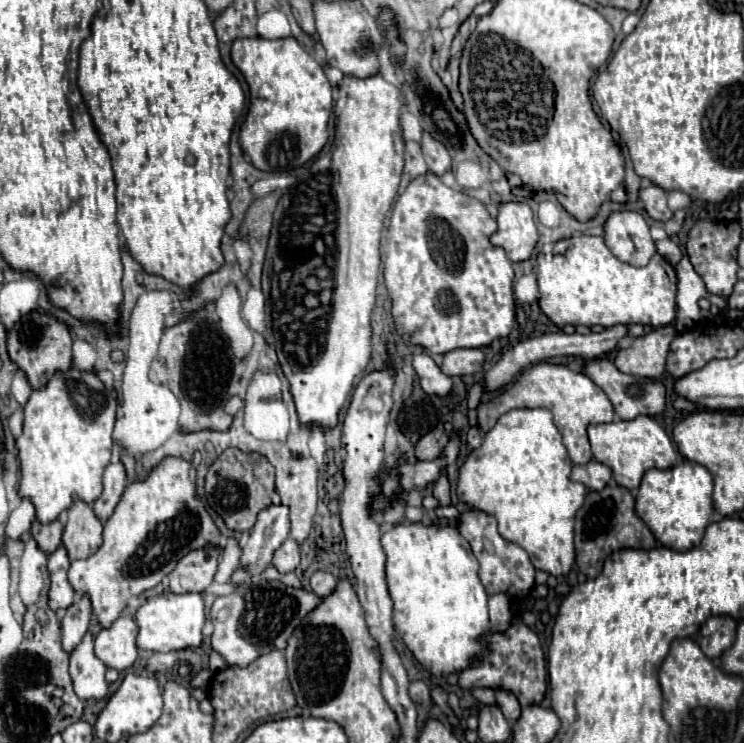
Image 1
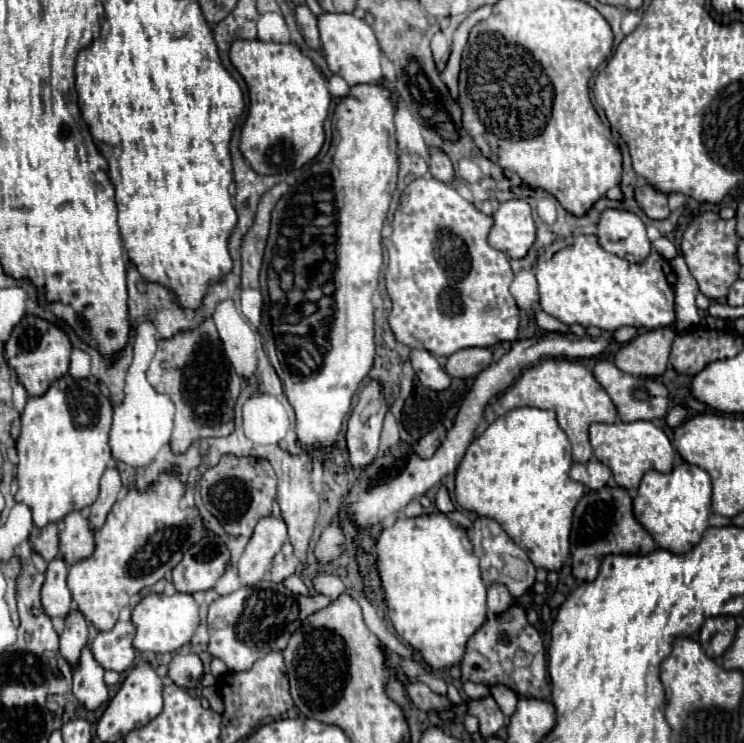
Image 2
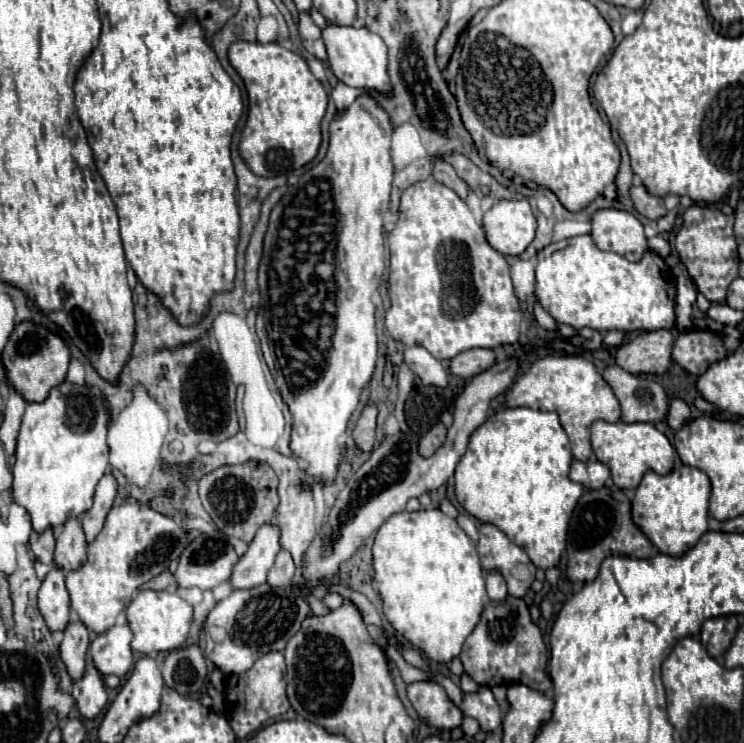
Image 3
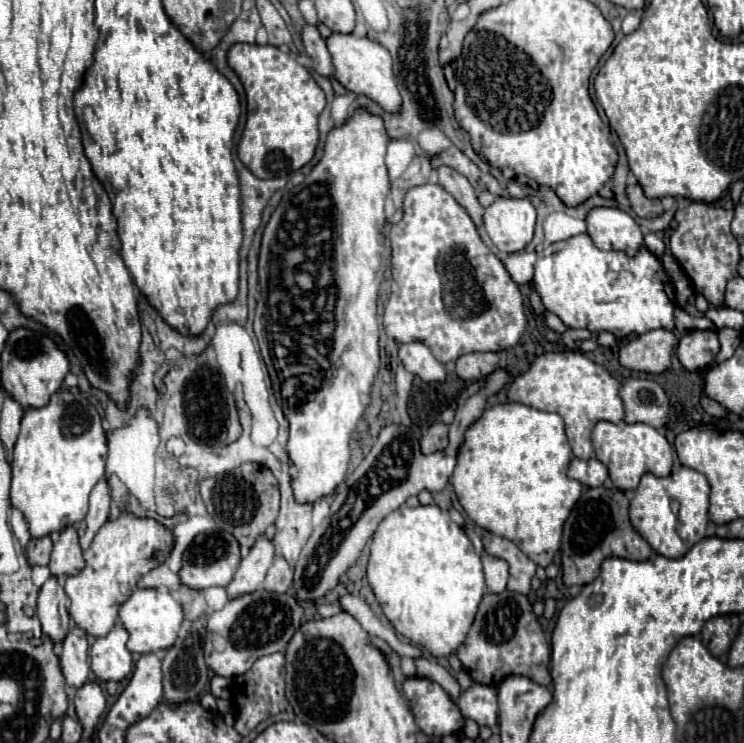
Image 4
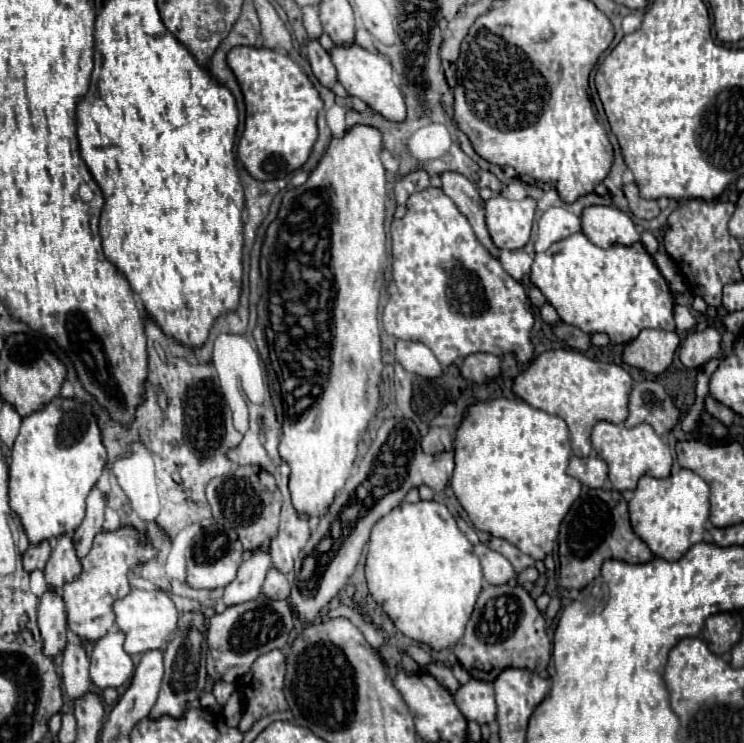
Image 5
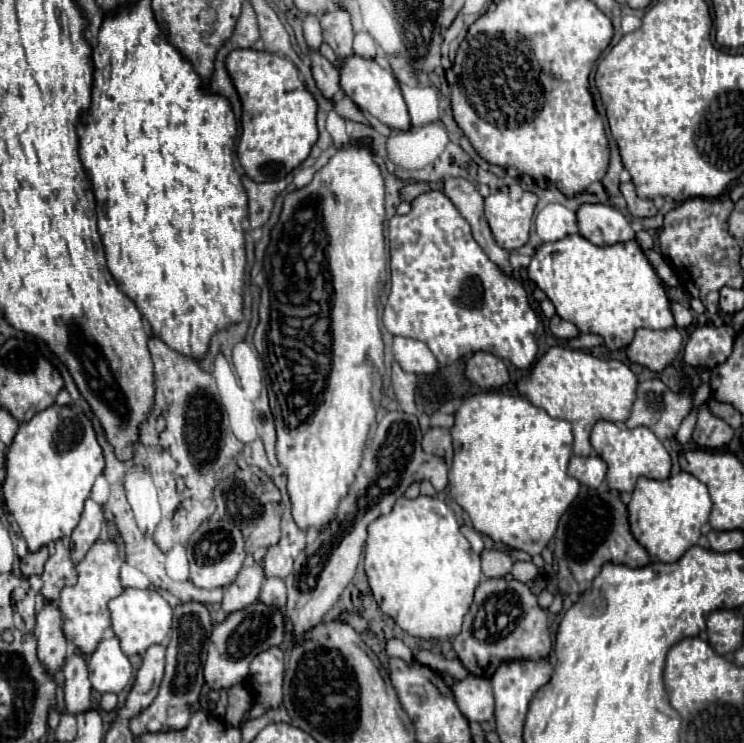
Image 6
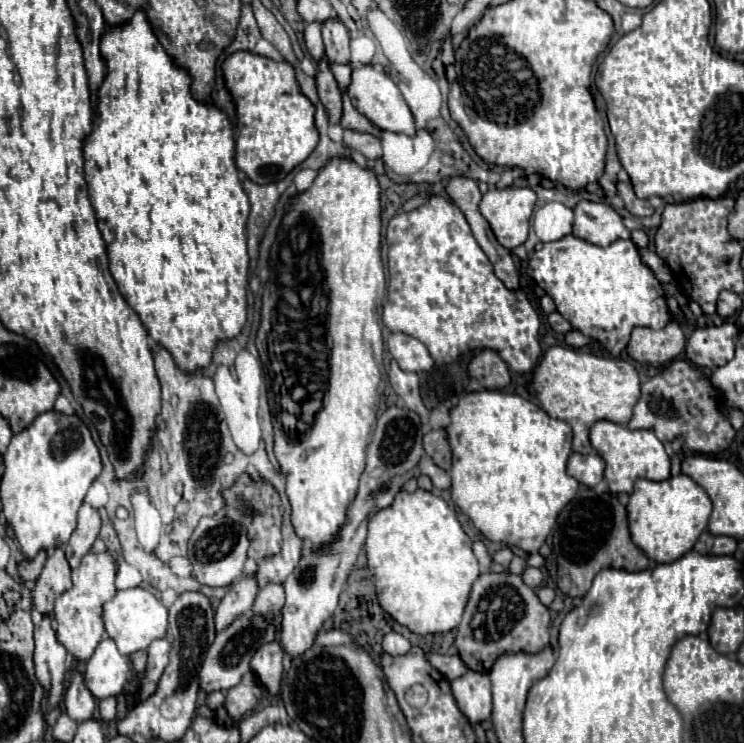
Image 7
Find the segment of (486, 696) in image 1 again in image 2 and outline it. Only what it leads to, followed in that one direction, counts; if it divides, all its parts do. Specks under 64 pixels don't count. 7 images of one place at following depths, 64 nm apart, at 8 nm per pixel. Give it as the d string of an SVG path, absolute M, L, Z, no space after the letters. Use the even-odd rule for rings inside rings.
M464 682L464 692L470 696L470 698L482 698L482 696L488 696L490 690L484 686L484 684L474 684L474 682Z

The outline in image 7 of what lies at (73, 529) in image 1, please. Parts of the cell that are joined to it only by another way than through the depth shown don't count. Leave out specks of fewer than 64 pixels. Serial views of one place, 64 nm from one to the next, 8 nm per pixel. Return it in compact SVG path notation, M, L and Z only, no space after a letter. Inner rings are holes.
M56 548L54 554L46 560L40 578L36 580L36 588L32 590L32 608L42 616L52 616L56 598L70 586L70 566L66 562L64 550Z

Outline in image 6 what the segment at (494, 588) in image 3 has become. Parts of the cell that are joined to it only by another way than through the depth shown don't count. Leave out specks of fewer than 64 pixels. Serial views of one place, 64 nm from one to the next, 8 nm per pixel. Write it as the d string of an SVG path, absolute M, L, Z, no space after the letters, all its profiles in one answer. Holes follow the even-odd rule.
M484 550L482 552L482 572L488 578L504 578L512 572L512 558L500 550Z

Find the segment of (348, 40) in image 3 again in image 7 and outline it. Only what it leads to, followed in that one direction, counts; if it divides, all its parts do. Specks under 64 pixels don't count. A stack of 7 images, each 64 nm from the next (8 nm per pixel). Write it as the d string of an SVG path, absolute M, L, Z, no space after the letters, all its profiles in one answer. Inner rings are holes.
M366 64L358 70L352 70L352 82L346 88L354 108L364 114L376 128L380 130L388 130L388 132L396 132L396 134L406 134L406 136L414 136L418 132L416 124L414 124L414 116L408 108L408 104L404 102L404 96L400 92L400 88L396 86L396 82L382 74L376 66Z

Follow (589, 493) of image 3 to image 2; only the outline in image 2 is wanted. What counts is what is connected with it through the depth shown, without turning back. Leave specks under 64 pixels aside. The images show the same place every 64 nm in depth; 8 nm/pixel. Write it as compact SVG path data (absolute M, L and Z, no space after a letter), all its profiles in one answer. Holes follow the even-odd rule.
M604 486L600 490L590 490L582 496L574 510L572 534L570 534L570 554L572 554L572 574L580 580L594 580L604 556L608 554L650 554L656 542L636 522L632 514L632 498L620 486Z

